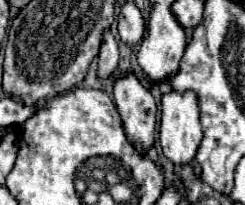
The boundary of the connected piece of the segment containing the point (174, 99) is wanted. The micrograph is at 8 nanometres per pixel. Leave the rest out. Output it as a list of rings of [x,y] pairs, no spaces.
[[[192,91],[168,93],[162,97],[160,143],[164,155],[176,165],[188,165],[202,141],[198,103]]]

